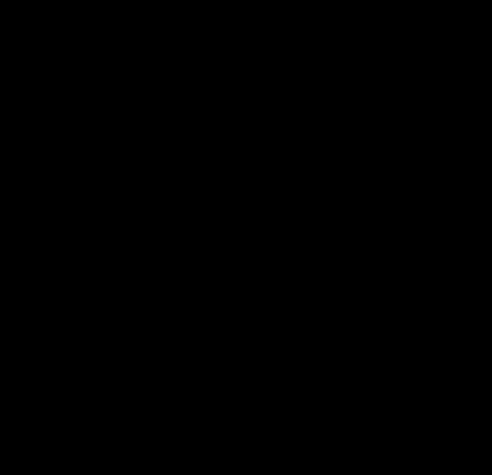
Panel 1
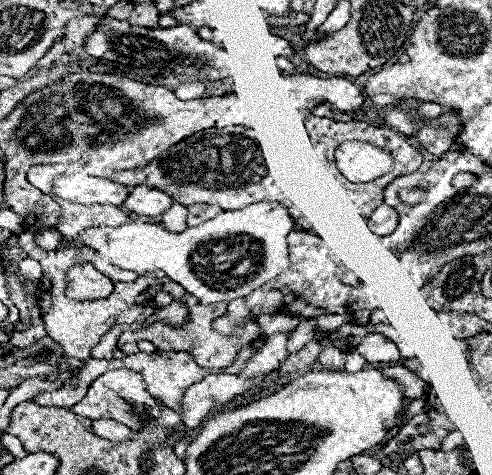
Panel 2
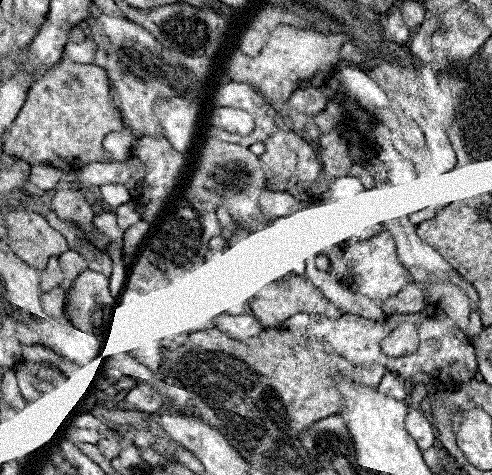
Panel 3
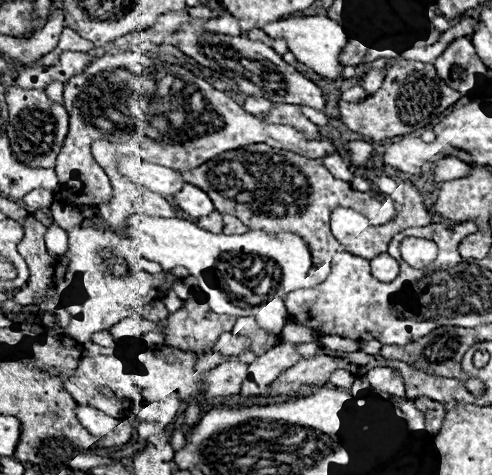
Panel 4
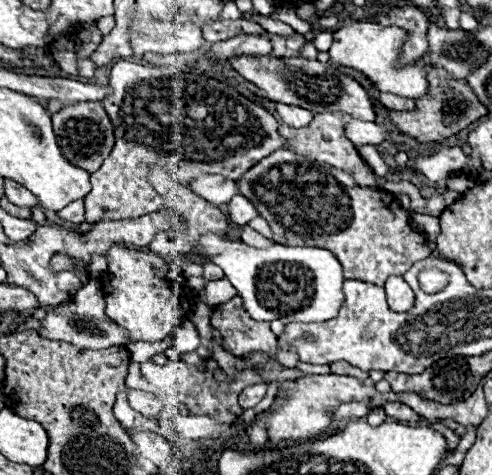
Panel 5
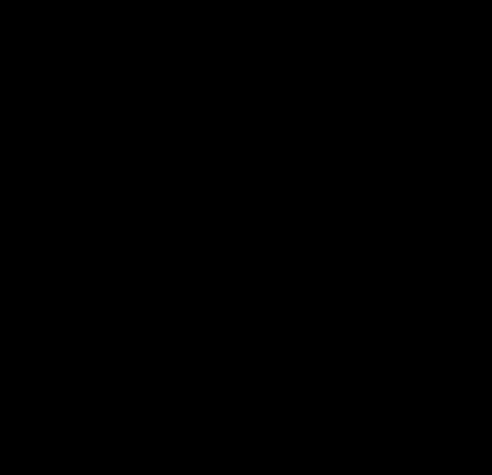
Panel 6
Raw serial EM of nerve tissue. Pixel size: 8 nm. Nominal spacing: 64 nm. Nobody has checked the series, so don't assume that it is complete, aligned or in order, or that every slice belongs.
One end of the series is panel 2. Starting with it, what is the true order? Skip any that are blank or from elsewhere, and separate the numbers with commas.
2, 4, 5, 3

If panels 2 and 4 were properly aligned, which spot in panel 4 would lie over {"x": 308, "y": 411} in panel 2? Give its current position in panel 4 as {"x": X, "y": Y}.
{"x": 315, "y": 421}

